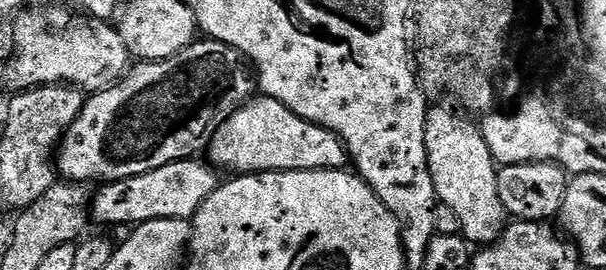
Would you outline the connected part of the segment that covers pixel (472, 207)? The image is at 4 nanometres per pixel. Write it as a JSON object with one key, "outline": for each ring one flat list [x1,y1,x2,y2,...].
{"outline":[[436,103,429,108,426,119,428,166,434,179,437,202,454,211,460,224,460,233,469,246,495,245,510,218,502,207,502,199,498,199,496,160,490,155,490,147,486,147,483,133,467,119,452,103]]}

